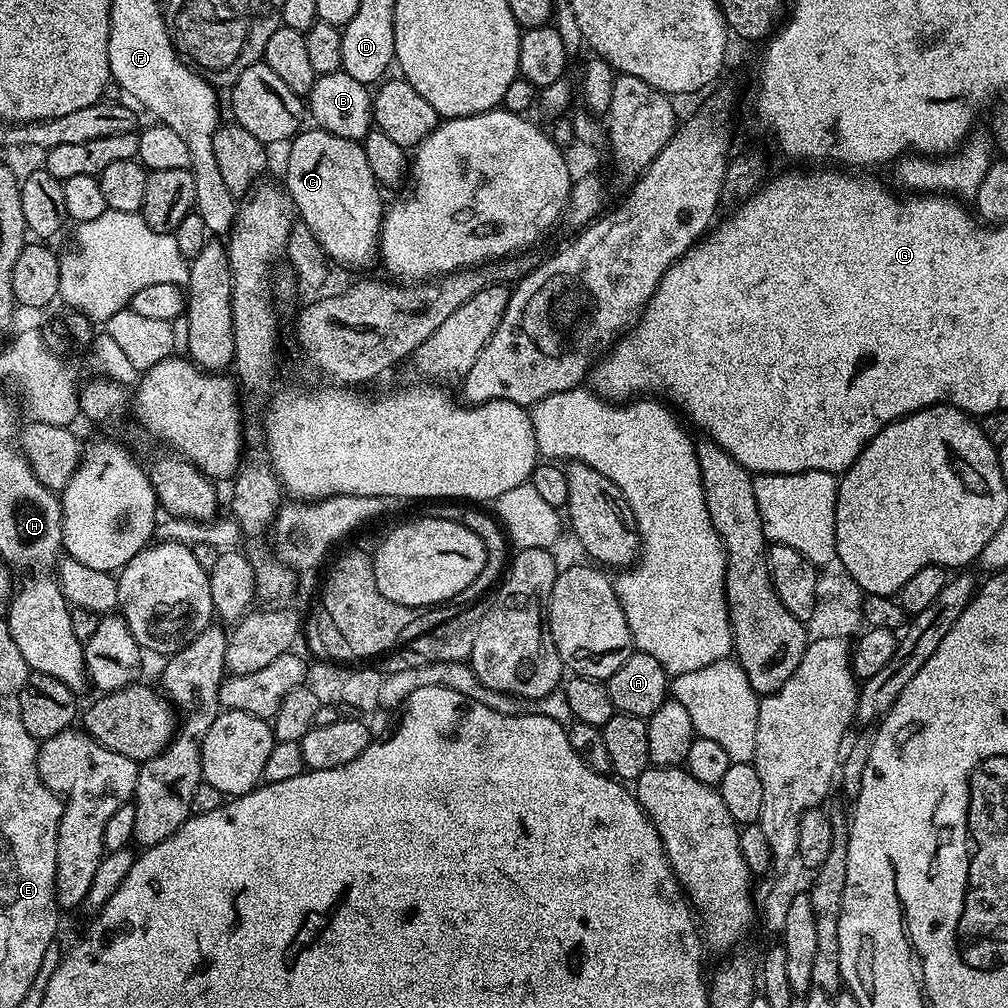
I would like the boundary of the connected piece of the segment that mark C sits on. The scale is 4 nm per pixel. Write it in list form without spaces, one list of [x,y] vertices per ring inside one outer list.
[[[315,126],[309,127],[309,129],[309,132],[304,130],[293,136],[290,141],[290,147],[292,147],[292,149],[288,152],[288,165],[284,168],[284,181],[282,181],[282,184],[286,189],[286,195],[290,201],[291,207],[294,209],[295,215],[299,217],[306,227],[308,227],[310,234],[314,234],[318,246],[333,265],[341,264],[344,268],[368,268],[372,263],[377,263],[378,260],[380,227],[384,221],[386,204],[385,201],[380,201],[381,189],[378,187],[374,174],[370,170],[370,162],[366,162],[366,150],[361,141],[351,140],[350,138],[338,138],[338,134],[330,134],[326,130],[322,130]]]

